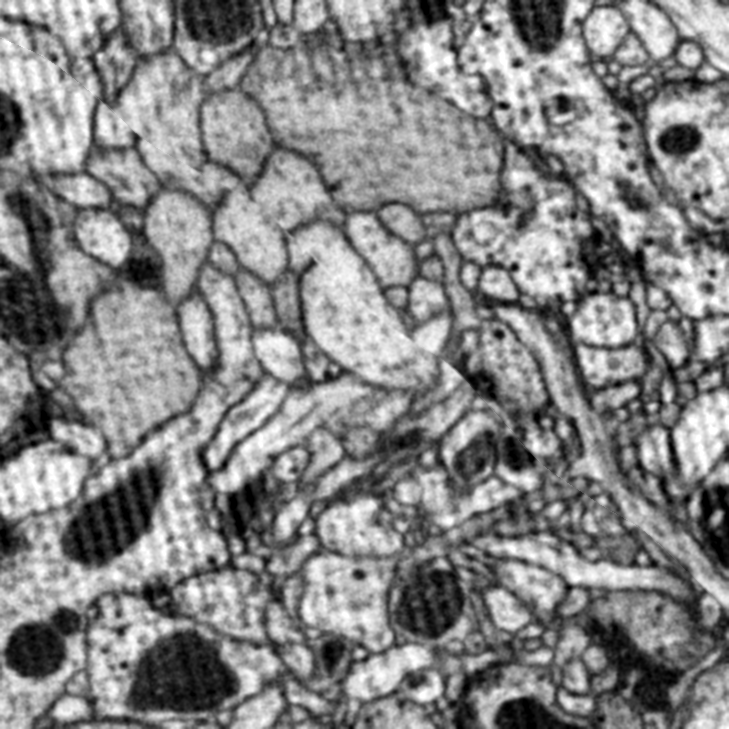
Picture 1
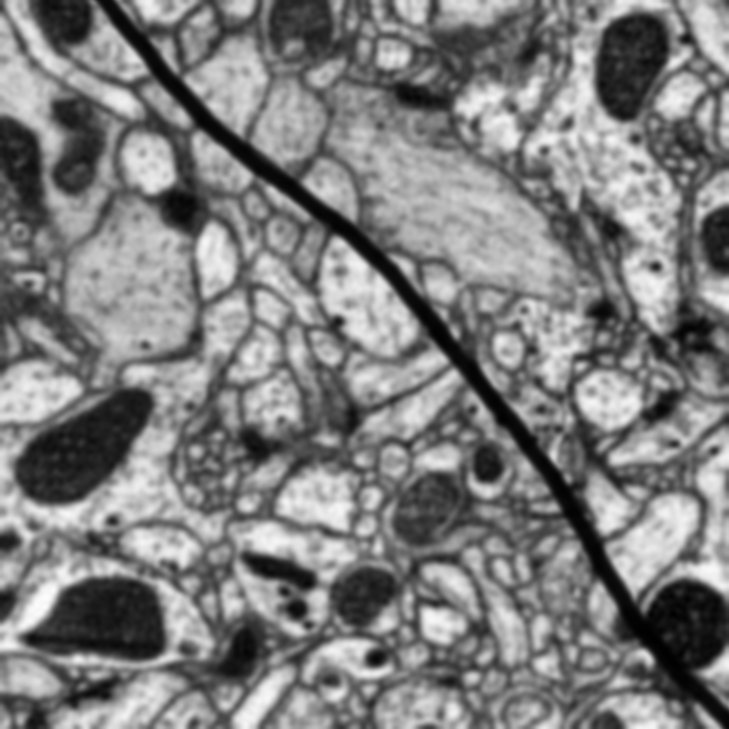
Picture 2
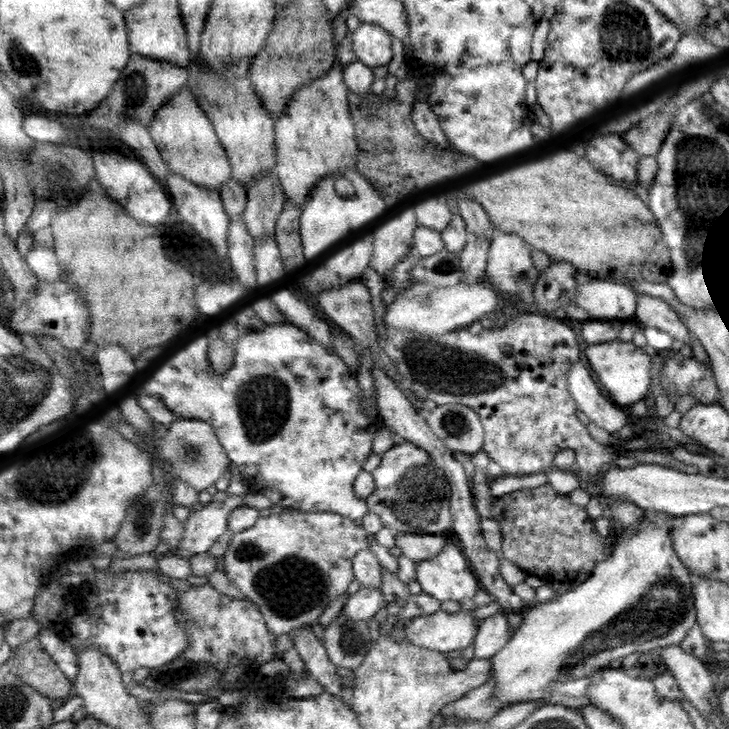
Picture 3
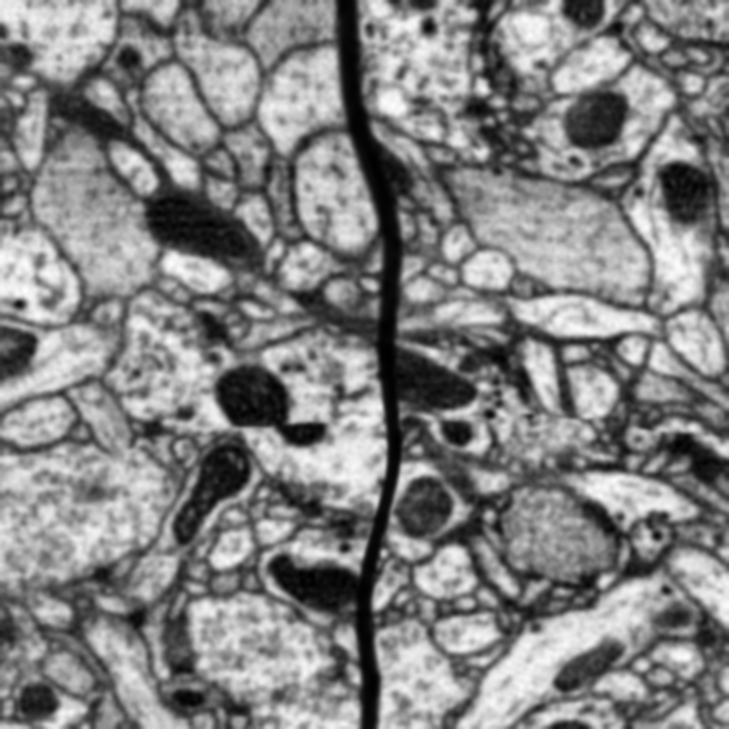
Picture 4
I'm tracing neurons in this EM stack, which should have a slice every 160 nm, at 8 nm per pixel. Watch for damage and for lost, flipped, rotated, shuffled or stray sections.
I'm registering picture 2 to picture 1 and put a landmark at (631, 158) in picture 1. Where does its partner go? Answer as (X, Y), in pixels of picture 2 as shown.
(676, 233)

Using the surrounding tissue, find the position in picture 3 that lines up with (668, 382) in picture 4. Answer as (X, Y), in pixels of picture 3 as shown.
(694, 369)

